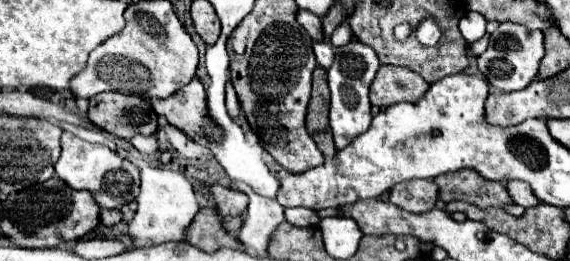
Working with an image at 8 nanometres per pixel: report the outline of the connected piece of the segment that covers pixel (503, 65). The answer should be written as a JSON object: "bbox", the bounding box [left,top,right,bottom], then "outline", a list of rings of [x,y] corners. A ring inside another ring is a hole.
{"bbox":[478,21,544,91],"outline":[[[512,21],[500,23],[500,27],[490,35],[488,49],[478,57],[478,69],[488,79],[488,83],[500,91],[520,91],[530,85],[538,73],[540,59],[544,57],[544,35],[542,31],[530,31],[526,25]]]}

